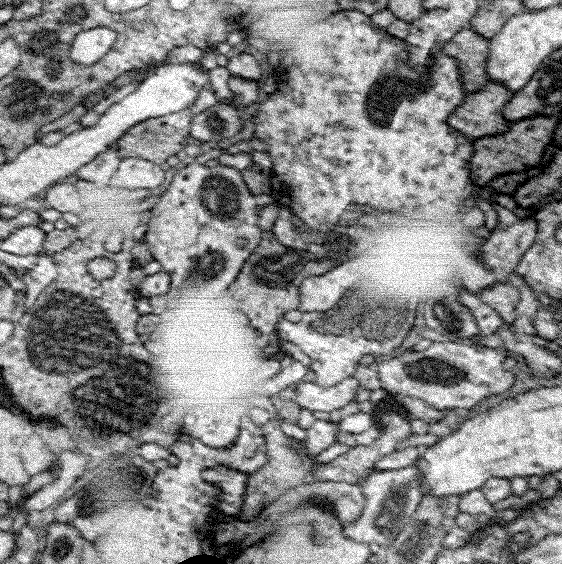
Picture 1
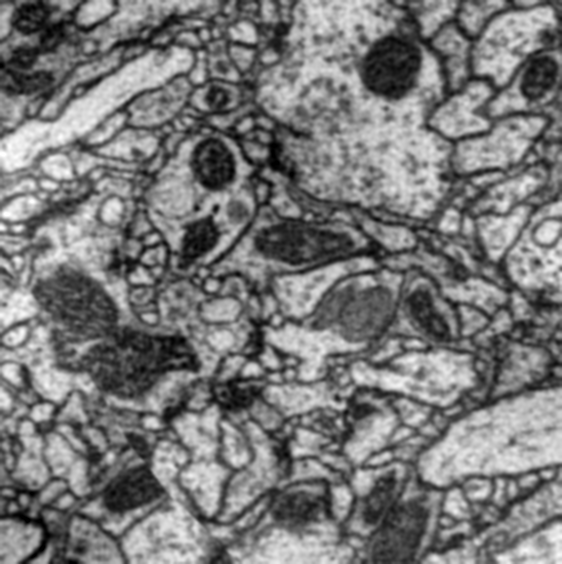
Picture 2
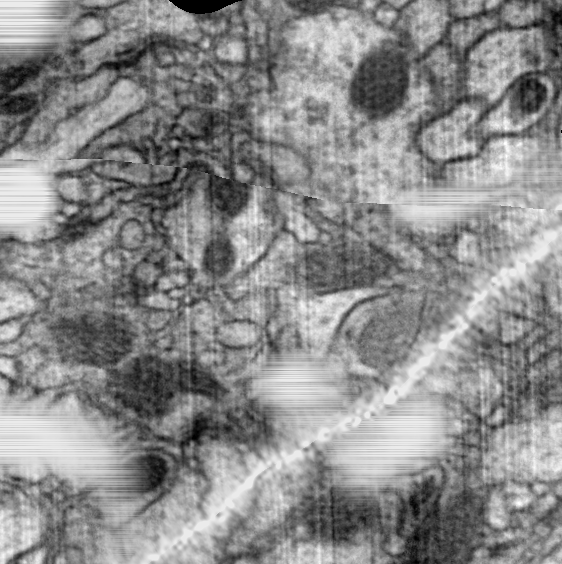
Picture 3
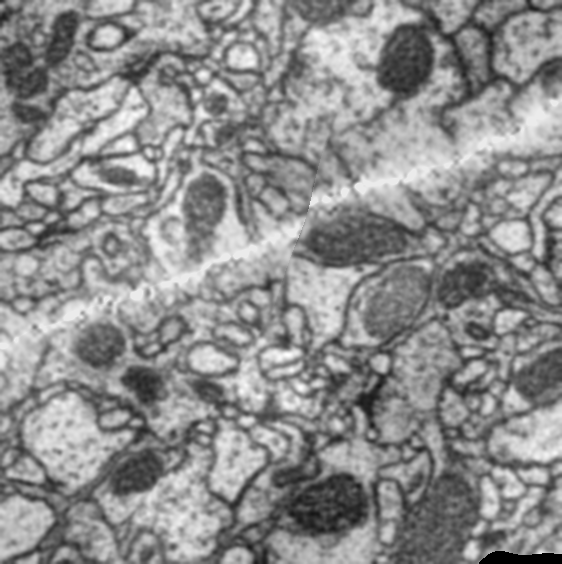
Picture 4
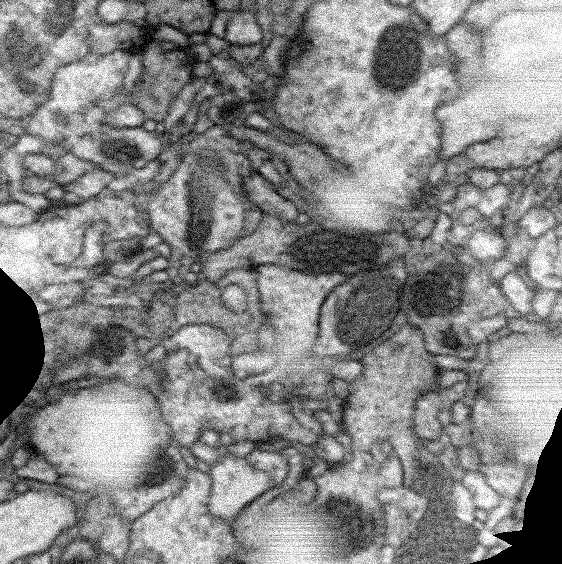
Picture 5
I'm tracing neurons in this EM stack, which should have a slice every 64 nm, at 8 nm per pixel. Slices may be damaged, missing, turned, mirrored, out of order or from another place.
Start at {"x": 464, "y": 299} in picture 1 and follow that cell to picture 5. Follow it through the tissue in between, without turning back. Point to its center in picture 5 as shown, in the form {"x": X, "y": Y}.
{"x": 482, "y": 331}

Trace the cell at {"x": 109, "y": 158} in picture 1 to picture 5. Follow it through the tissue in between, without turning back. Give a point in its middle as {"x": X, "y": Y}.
{"x": 127, "y": 115}

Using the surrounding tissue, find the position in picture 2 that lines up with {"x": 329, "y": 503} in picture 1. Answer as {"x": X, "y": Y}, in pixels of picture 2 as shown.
{"x": 309, "y": 503}

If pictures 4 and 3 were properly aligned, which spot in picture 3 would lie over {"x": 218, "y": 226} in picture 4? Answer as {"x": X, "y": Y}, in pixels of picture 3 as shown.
{"x": 239, "y": 216}

